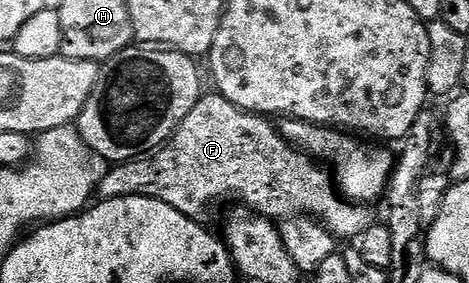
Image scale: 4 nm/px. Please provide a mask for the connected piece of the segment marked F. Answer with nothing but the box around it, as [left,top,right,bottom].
[98,93,374,241]

